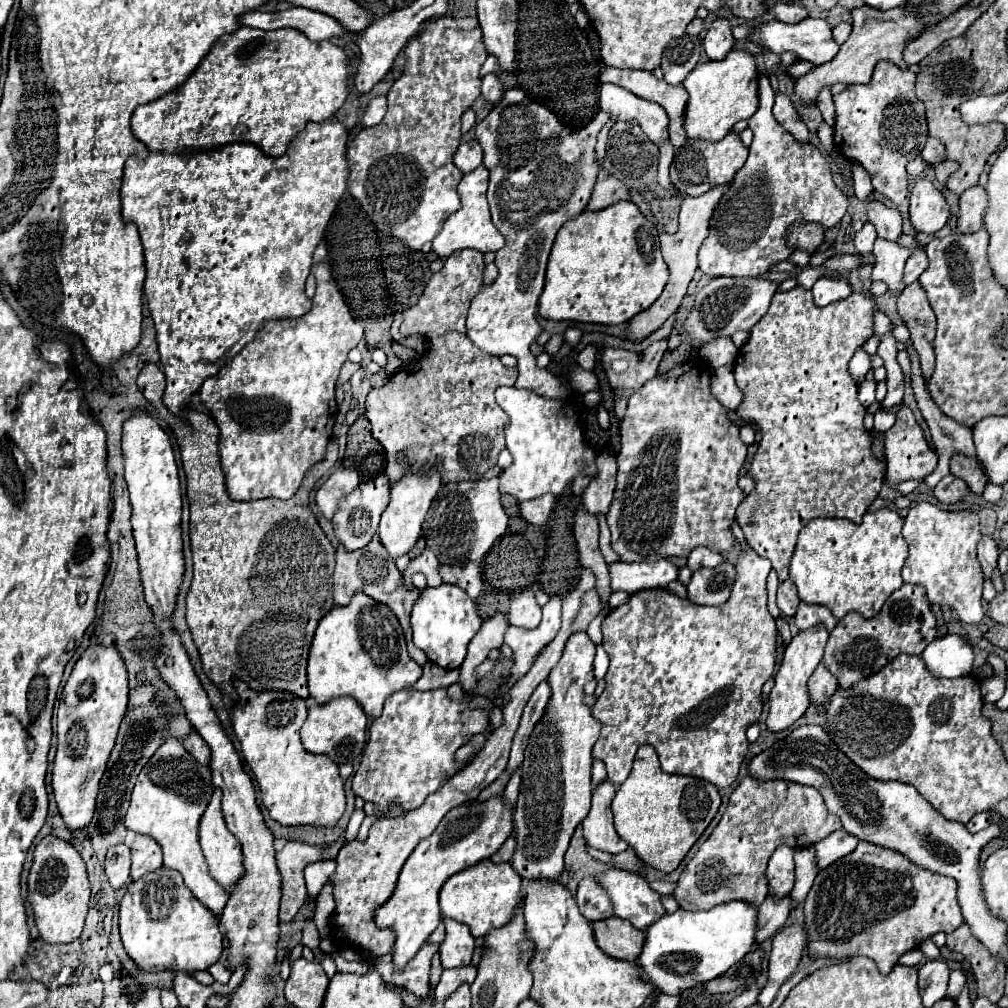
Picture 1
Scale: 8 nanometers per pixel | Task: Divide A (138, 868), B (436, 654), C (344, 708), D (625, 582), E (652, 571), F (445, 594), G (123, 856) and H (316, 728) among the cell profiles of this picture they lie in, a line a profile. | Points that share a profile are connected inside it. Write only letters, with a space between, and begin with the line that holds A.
A
B F
C H
D E
G

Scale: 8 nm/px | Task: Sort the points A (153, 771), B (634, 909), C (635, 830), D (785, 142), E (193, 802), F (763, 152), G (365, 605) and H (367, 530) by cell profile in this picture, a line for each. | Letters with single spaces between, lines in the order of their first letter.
A E
B
C
D F
G
H

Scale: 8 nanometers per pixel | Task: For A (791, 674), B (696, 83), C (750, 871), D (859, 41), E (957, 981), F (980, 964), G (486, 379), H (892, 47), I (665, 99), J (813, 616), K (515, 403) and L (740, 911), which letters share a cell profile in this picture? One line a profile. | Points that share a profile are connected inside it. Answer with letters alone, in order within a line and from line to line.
A
B
C
D H
E
F
G
I
J
K
L

